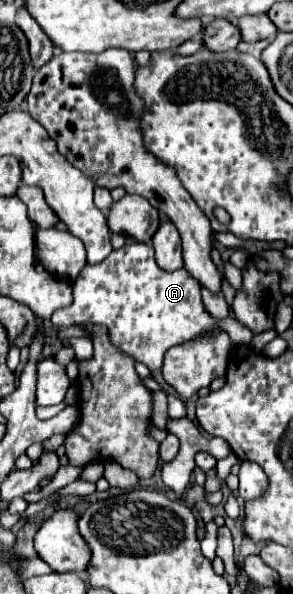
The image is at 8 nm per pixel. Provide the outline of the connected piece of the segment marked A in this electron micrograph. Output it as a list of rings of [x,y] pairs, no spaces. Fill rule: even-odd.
[[[131,242],[121,246],[119,250],[113,250],[103,262],[99,264],[87,264],[83,272],[77,276],[73,284],[73,304],[71,308],[61,308],[51,316],[53,326],[75,326],[75,324],[101,324],[109,332],[111,344],[133,356],[135,360],[143,362],[149,370],[157,370],[163,366],[163,356],[169,348],[207,336],[211,332],[227,332],[231,342],[237,344],[249,344],[253,338],[253,332],[245,328],[235,317],[228,316],[226,319],[213,318],[204,308],[201,295],[201,286],[184,268],[175,272],[163,272],[153,256],[153,248],[143,242]]]

